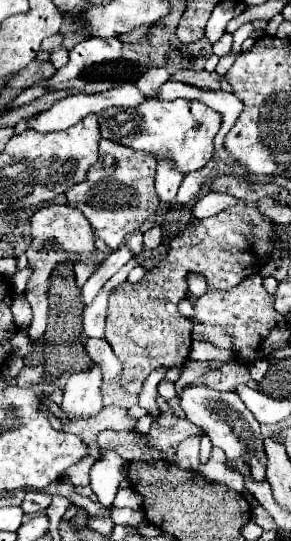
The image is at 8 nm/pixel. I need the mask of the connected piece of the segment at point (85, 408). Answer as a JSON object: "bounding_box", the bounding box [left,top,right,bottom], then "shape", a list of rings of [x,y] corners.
{"bounding_box":[62,366,102,416],"shape":[[[98,366],[72,374],[64,388],[62,412],[66,416],[94,416],[102,410],[102,372]]]}

